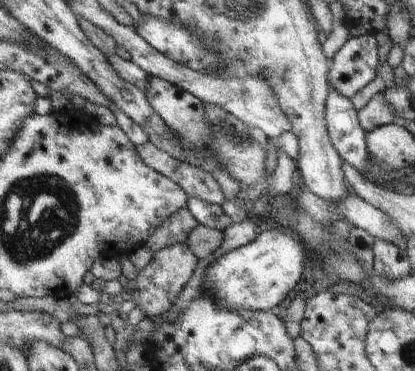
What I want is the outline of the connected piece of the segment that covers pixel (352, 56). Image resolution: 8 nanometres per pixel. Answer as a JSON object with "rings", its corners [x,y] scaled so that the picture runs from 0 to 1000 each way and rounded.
{"rings":[[[899,94],[843,97],[790,164],[788,218],[841,267],[901,213],[908,162],[908,113]]]}

